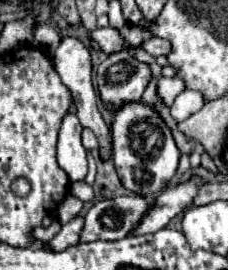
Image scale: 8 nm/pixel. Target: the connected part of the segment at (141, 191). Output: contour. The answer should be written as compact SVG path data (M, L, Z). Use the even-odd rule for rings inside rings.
M127 103L127 107L115 111L111 133L115 143L113 163L123 187L143 197L151 197L157 191L165 189L177 171L179 149L171 137L169 127L153 111L153 107L145 103Z

